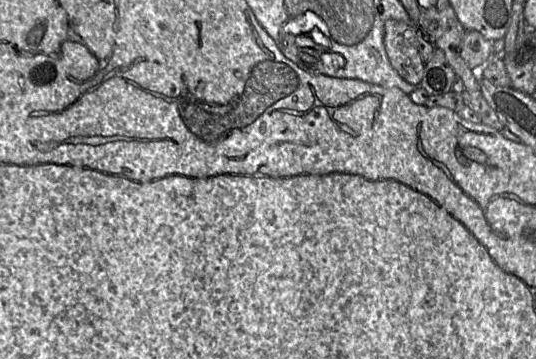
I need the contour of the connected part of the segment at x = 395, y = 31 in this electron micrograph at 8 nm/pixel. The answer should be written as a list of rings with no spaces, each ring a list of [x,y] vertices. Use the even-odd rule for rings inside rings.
[[[388,20],[384,45],[390,64],[409,84],[419,86],[425,63],[418,52],[417,27],[413,23]]]

